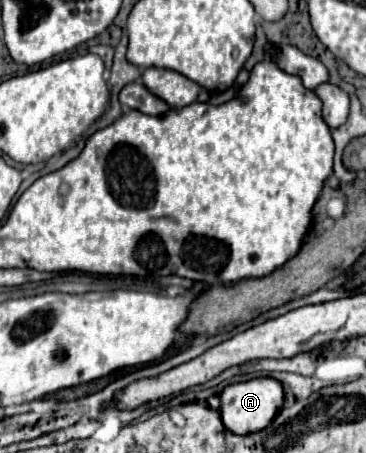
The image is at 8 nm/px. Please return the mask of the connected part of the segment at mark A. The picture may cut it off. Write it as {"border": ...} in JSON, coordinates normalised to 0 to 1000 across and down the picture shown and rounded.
{"border":[[[727,830],[727,834],[694,834],[694,839],[628,848],[612,857],[601,879],[607,879],[601,914],[612,940],[639,958],[689,958],[727,945],[743,932],[743,923],[760,914],[776,883],[776,857],[760,839]]]}

